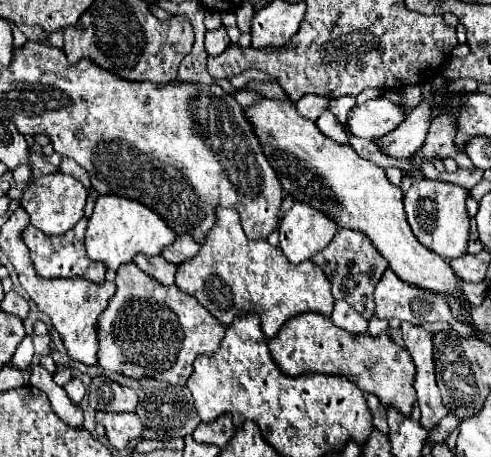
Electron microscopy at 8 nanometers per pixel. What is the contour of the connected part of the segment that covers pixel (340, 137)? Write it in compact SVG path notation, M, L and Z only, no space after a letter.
M329 109L315 123L321 129L321 133L327 135L327 137L331 137L333 141L337 141L337 143L349 143L349 135L347 135L343 126Z

